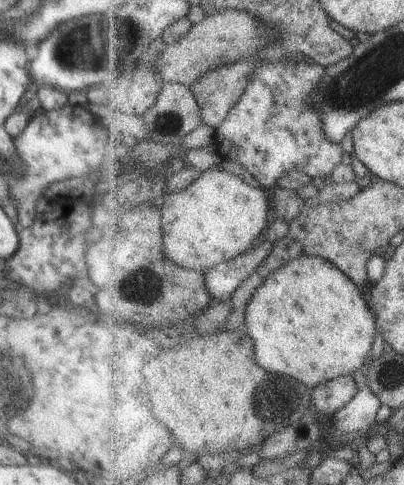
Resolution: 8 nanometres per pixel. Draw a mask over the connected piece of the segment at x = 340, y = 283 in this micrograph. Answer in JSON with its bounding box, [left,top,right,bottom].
[245,256,380,389]

